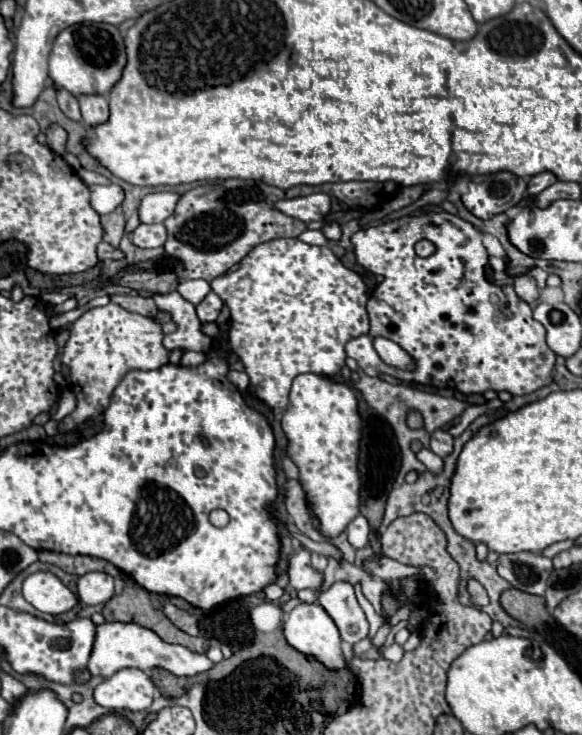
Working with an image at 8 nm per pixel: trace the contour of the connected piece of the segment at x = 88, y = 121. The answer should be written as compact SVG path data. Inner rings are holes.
M80 96L78 102L82 110L82 120L90 130L108 122L108 98L106 96Z

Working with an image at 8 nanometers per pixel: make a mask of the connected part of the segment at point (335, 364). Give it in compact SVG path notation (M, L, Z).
M276 238L276 240L270 240L270 242L262 242L258 246L254 246L240 262L240 266L230 272L230 274L224 274L224 276L218 276L216 280L212 280L212 290L222 298L222 302L228 306L230 310L230 320L232 320L232 326L230 326L230 346L232 350L240 356L242 364L246 366L246 374L250 376L250 392L264 400L266 404L271 408L284 408L289 405L290 388L292 388L292 382L296 376L300 374L306 374L306 372L312 372L312 374L318 374L318 376L336 376L342 368L344 368L344 362L346 362L346 352L344 352L344 346L348 340L352 338L358 338L358 336L364 336L368 334L370 330L370 322L368 322L368 310L366 310L366 300L368 300L368 294L366 294L366 286L362 282L360 276L356 276L352 270L348 270L346 266L342 266L342 262L334 256L334 252L328 248L328 246L310 246L298 238Z

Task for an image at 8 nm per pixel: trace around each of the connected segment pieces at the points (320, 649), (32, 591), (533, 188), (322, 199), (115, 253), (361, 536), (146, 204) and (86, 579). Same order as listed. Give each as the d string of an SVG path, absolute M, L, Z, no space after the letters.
M298 604L286 618L284 618L284 636L292 648L296 648L300 654L314 658L330 672L344 670L348 664L344 660L342 648L340 648L340 632L334 624L334 620L320 608L318 604Z
M36 572L28 576L22 594L38 612L52 616L70 612L78 604L76 594L70 592L52 572Z
M542 172L542 174L536 174L530 178L528 182L528 192L532 196L538 196L542 190L546 190L548 186L552 186L556 182L556 176L552 172Z
M320 192L294 200L280 200L276 202L276 208L302 222L314 222L314 220L322 220L330 212L330 196Z
M100 242L98 244L98 258L100 260L106 260L106 258L124 258L124 254L118 250L118 248L112 248L110 244L106 244L106 242Z
M361 514L356 516L348 528L346 528L346 534L348 534L348 540L354 548L362 548L368 544L368 534L370 534L370 526L368 526L368 520Z
M154 192L144 196L140 204L140 220L146 224L164 222L174 212L178 200L178 192Z
M102 572L84 574L78 580L78 596L86 606L106 604L114 596L114 578Z

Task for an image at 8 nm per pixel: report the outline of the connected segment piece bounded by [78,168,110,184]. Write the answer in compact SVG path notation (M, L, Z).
M78 170L78 176L86 182L86 184L108 184L110 180L108 178L104 178L104 176L100 176L100 174L96 174L96 172L90 172L90 170Z

